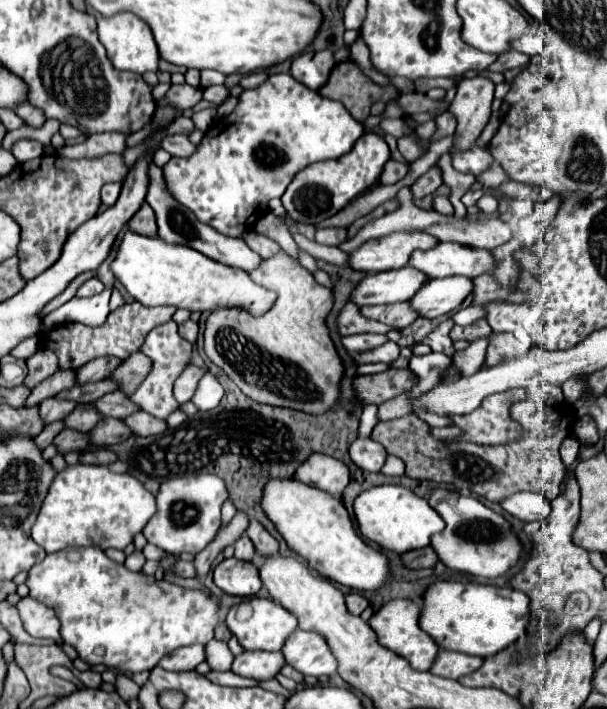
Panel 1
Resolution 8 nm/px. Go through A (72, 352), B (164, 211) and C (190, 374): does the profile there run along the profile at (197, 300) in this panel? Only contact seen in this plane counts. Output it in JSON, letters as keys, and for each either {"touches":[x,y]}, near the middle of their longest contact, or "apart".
{"A":{"touches":[154,306]},"B":{"touches":[202,253]},"C":"apart"}

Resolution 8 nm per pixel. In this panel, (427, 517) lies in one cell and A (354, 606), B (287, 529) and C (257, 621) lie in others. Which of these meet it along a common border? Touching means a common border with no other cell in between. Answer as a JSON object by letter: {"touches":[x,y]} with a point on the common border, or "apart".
{"A":"apart","B":{"touches":[363,537]},"C":"apart"}

